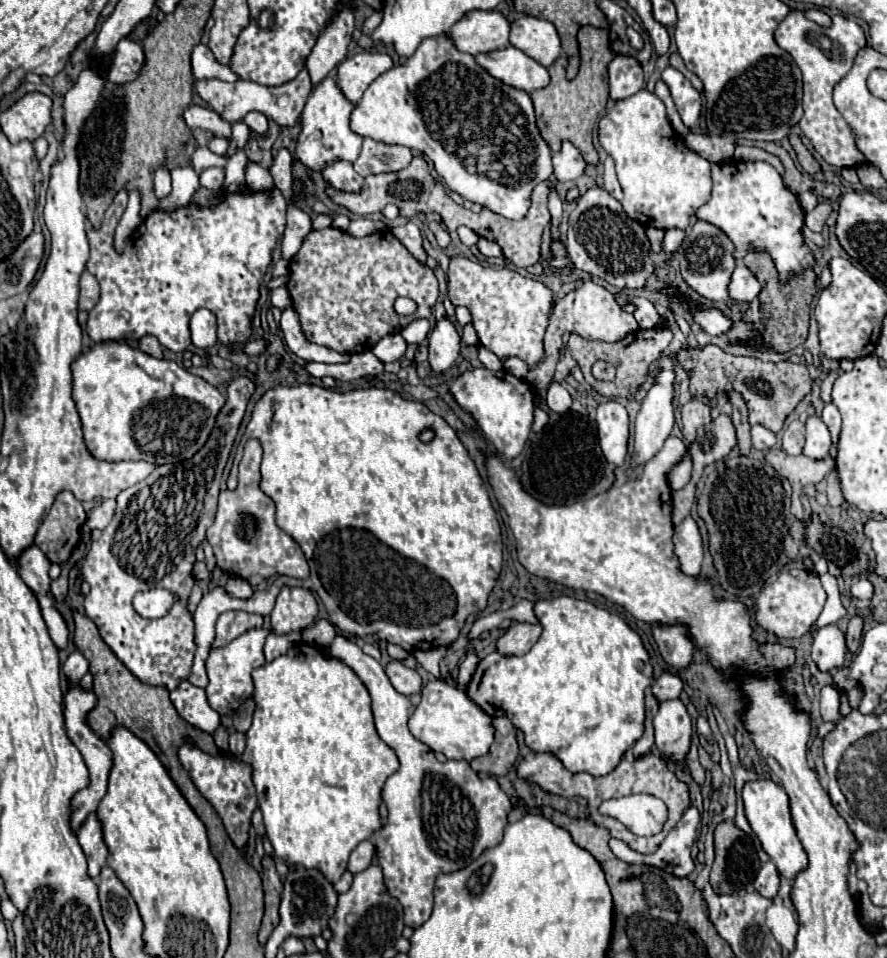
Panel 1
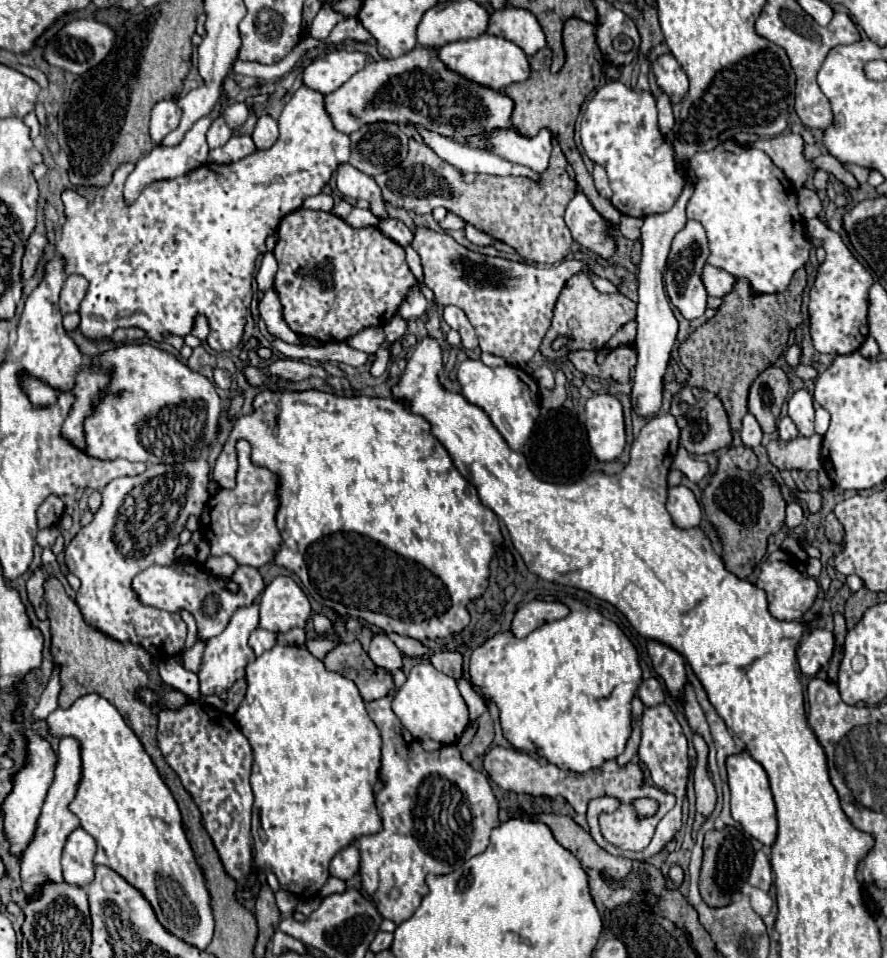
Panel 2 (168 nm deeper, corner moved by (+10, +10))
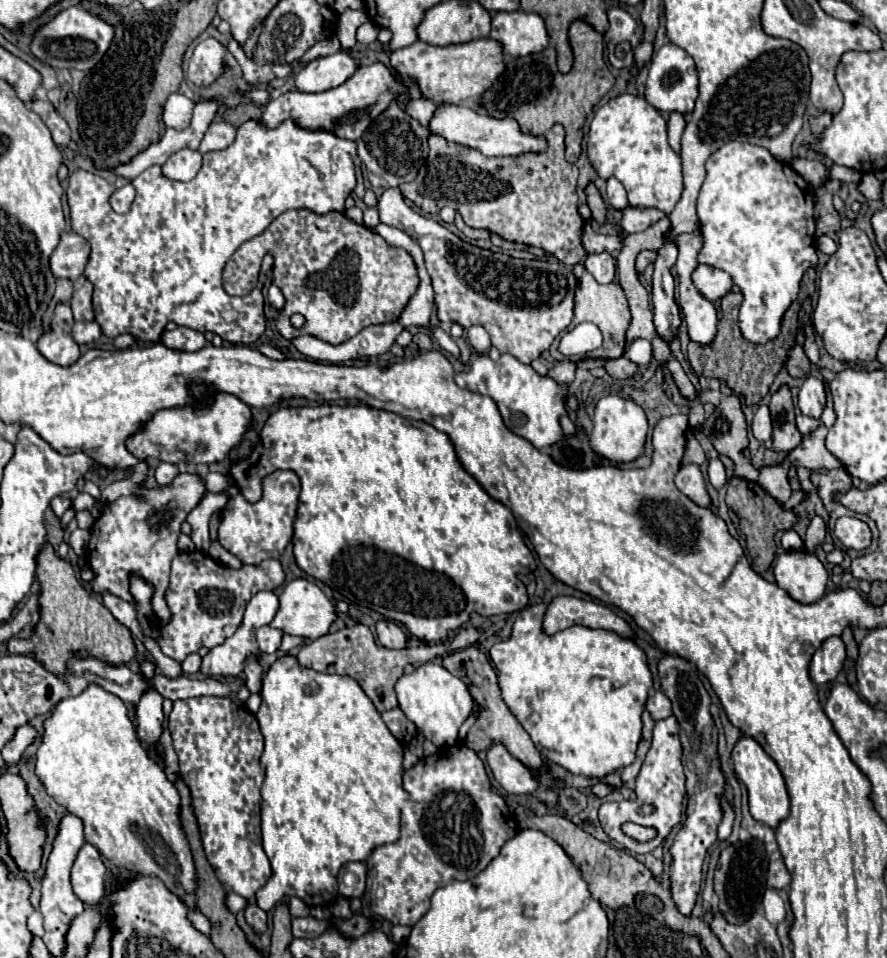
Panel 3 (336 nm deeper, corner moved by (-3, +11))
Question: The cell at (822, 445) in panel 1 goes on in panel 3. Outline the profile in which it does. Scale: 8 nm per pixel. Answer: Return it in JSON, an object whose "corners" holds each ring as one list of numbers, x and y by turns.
{"corners":[[806,377,804,385,800,387,798,393,798,407,804,415,820,419,822,411,824,411,824,403,826,403,826,391,824,391,824,383,816,377]]}

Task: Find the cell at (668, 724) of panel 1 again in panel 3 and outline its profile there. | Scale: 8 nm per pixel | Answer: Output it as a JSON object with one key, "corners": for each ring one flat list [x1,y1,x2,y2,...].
{"corners":[[674,715,656,721,654,727,654,739,652,747,648,751,648,767,640,769,640,775,636,779,636,793,640,799,648,801,648,825,658,829,658,837,648,841,648,847,628,847,632,853,650,853,656,847,662,845,662,841,668,837,668,833,682,823,682,801,686,795,686,775,682,765,682,743,680,743,680,725]]}

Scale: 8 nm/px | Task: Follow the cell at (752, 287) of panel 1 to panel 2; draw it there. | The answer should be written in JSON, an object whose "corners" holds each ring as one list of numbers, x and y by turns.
{"corners":[[705,264,705,268,703,268,703,284,705,284,709,296,723,298,725,294,729,294,733,290,735,278,731,274,723,272,721,268]]}

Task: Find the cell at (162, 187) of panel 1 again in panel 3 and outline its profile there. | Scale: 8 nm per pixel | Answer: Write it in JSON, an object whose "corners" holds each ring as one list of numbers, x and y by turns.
{"corners":[[172,93,164,105,162,119,167,128,186,129,192,119,192,101,180,93]]}

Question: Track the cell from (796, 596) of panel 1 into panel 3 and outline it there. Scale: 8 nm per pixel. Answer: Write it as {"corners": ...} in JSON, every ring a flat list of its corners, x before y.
{"corners":[[804,551,780,553,776,557,774,577,778,587,782,587,792,599,804,605,818,603,826,593,826,567,818,561,818,557]]}

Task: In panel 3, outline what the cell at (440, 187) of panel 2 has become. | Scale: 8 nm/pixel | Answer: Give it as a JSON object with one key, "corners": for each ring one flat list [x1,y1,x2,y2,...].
{"corners":[[554,125,546,137,550,147,544,155,528,153,520,157,488,159,476,149,430,135,426,173,418,175,412,183,402,183,400,191,424,213,436,215,442,207,452,207,454,203,454,209,462,215,466,225,488,229,506,241,540,247,560,263,576,265,586,257,580,241,584,219,580,219,578,213,578,169,564,159,564,127]]}

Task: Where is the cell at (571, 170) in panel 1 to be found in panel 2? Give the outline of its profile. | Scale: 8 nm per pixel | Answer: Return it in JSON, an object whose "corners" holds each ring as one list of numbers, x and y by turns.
{"corners":[[493,128,463,140,473,150,491,152,503,160,527,166,535,172,543,172,551,156,551,132,543,128,537,136,529,138,511,128]]}

